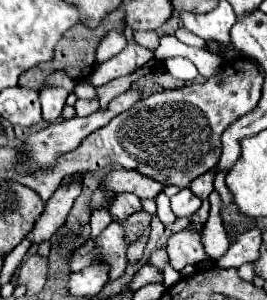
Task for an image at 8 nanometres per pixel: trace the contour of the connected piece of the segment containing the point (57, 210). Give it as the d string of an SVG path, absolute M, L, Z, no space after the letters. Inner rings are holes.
M72 184L66 188L60 186L60 190L52 194L50 202L46 202L46 210L38 218L34 230L28 234L32 244L40 244L44 240L50 240L50 236L64 224L66 214L70 212L74 200L80 196L80 188L82 188L82 184Z

